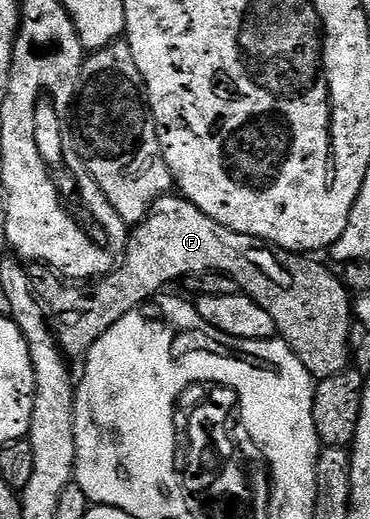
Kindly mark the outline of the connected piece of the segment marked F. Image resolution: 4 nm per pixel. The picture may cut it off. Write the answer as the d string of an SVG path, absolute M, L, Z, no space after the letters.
M169 195L158 198L152 204L152 210L146 215L144 222L129 232L128 244L124 247L124 256L120 258L120 264L111 273L99 278L95 284L88 287L93 289L73 287L56 270L39 263L29 264L27 271L32 284L32 293L46 310L47 316L55 322L56 342L69 358L83 358L87 355L94 347L94 343L98 343L98 339L102 339L102 335L106 335L106 331L110 331L110 327L114 327L114 323L118 323L122 315L130 315L132 309L139 309L145 303L151 302L157 294L164 291L159 289L166 288L171 281L176 281L179 277L187 279L201 273L221 273L234 279L240 292L254 299L258 307L263 307L269 313L270 319L274 319L279 340L285 341L290 351L294 351L294 355L302 359L302 367L306 367L306 371L313 379L319 379L338 375L349 368L348 344L350 327L354 320L354 301L337 274L335 277L326 266L312 260L316 259L287 249L277 249L267 241L259 241L256 237L230 231L230 227L214 223L214 219L206 215L206 211L198 211L198 207L194 207L194 203L190 203L185 197Z

